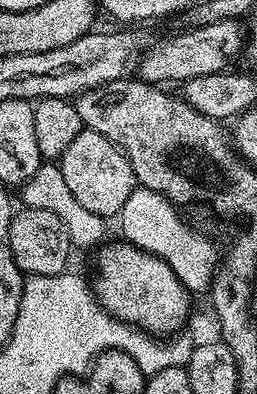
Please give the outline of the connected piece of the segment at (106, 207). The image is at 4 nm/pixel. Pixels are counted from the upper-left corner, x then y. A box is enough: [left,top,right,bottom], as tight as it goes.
[57,127,137,219]

